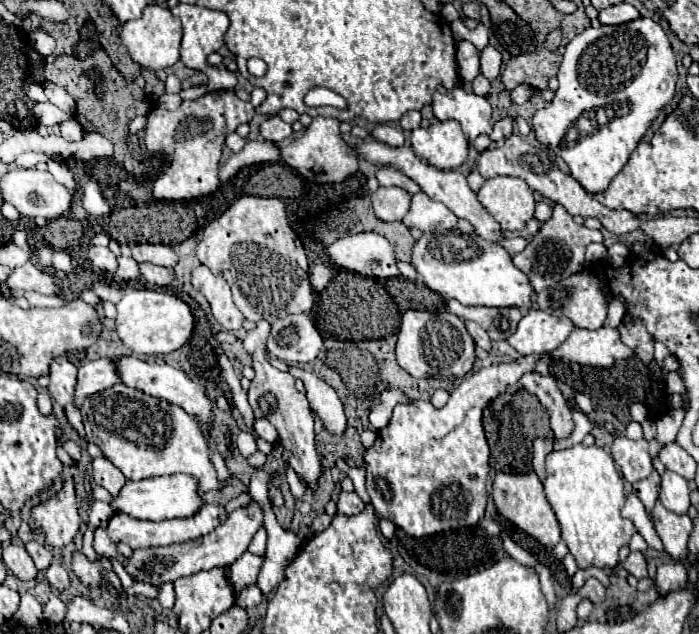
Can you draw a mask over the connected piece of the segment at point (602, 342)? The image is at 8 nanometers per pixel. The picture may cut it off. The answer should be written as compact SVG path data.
M602 326L598 330L576 328L570 338L550 356L564 362L578 362L582 366L610 368L614 362L630 358L634 348L622 344L618 328Z

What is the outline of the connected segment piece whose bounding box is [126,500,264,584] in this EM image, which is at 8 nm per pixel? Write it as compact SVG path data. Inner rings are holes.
M252 500L248 506L230 512L228 518L214 532L210 532L206 536L182 542L182 544L172 544L172 546L166 546L166 548L134 550L132 558L128 558L126 570L138 582L160 584L160 582L174 582L176 578L182 578L182 576L198 574L202 570L228 566L246 552L254 532L258 532L258 528L262 528L262 520L264 520L262 506L256 500Z

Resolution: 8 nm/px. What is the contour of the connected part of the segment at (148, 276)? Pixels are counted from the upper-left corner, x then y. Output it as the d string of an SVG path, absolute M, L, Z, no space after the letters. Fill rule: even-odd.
M138 264L140 266L140 282L148 282L148 284L156 284L156 286L168 286L170 284L170 272L162 266L156 266L156 264Z

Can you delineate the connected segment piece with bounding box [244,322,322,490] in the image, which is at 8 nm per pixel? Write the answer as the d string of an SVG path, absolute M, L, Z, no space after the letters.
M258 322L254 330L250 330L244 338L244 348L252 354L254 360L254 372L256 376L252 378L252 384L248 388L248 402L252 406L254 418L266 418L270 420L270 424L278 430L280 434L280 442L286 448L288 456L290 456L290 466L294 468L294 472L298 474L298 478L310 488L316 490L318 480L322 476L322 466L314 448L314 418L312 418L312 410L308 406L308 398L306 394L298 392L294 388L294 376L280 372L278 368L274 368L268 360L266 360L266 338L270 332L270 324L268 322Z

